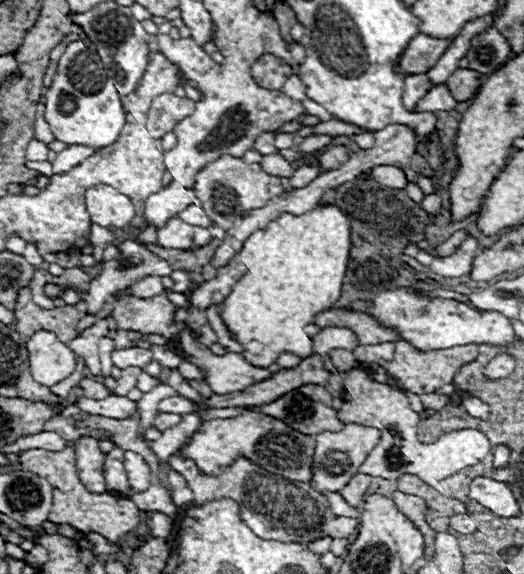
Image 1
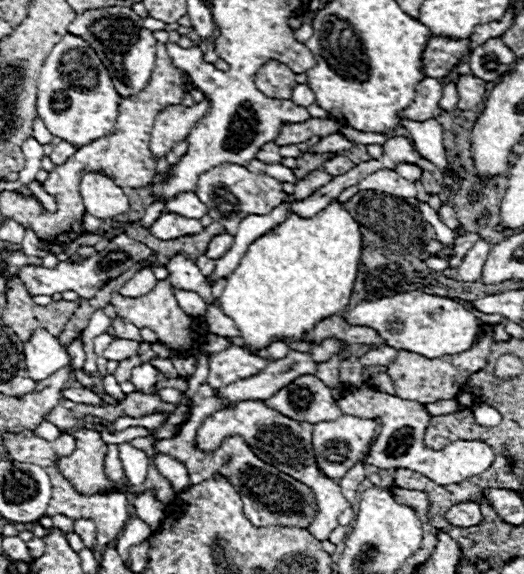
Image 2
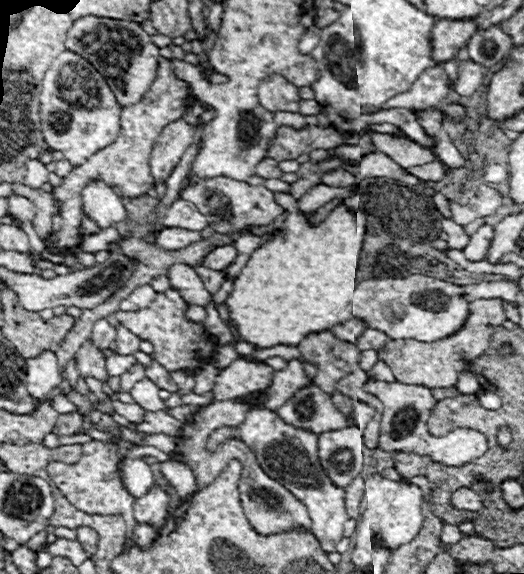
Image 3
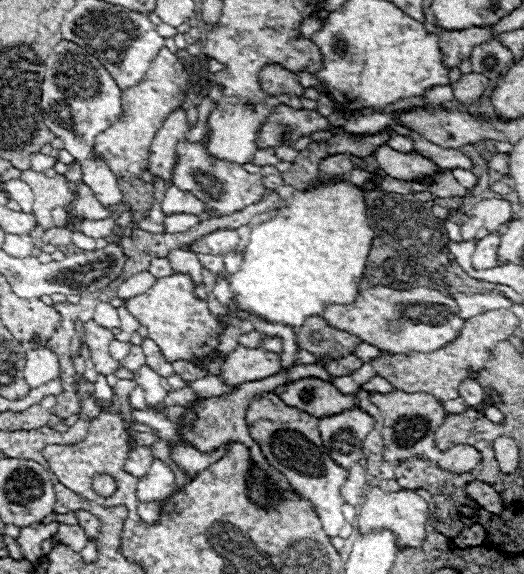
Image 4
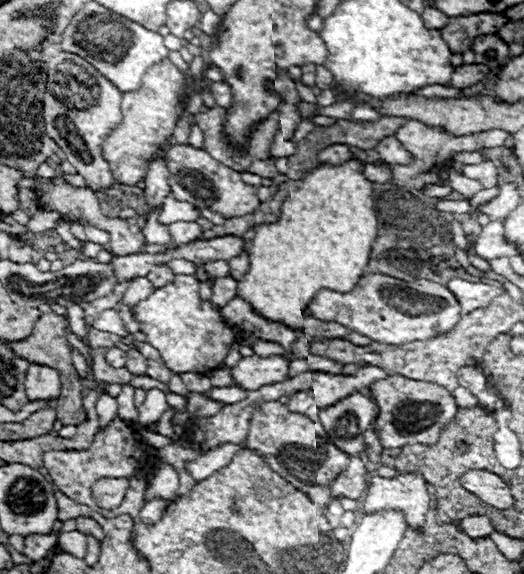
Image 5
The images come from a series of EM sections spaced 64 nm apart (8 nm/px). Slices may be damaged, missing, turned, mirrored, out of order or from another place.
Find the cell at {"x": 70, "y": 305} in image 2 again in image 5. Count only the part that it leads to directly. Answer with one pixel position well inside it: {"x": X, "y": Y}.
{"x": 12, "y": 324}

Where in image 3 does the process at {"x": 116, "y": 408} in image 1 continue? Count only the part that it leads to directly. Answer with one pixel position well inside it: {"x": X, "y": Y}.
{"x": 62, "y": 405}

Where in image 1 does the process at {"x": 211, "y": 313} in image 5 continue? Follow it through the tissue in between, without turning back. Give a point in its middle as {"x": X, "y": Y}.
{"x": 156, "y": 315}

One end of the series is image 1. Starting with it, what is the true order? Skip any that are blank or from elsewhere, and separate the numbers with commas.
1, 2, 3, 4, 5

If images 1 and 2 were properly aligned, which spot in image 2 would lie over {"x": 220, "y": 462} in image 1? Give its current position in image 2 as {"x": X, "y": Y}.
{"x": 214, "y": 455}

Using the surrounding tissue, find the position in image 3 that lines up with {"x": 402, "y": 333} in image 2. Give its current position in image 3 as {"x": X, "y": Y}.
{"x": 401, "y": 319}

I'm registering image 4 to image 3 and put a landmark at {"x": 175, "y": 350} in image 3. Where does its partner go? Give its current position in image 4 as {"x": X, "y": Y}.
{"x": 174, "y": 336}

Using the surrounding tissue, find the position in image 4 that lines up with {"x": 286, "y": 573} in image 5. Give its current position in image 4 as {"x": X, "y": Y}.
{"x": 286, "y": 564}

